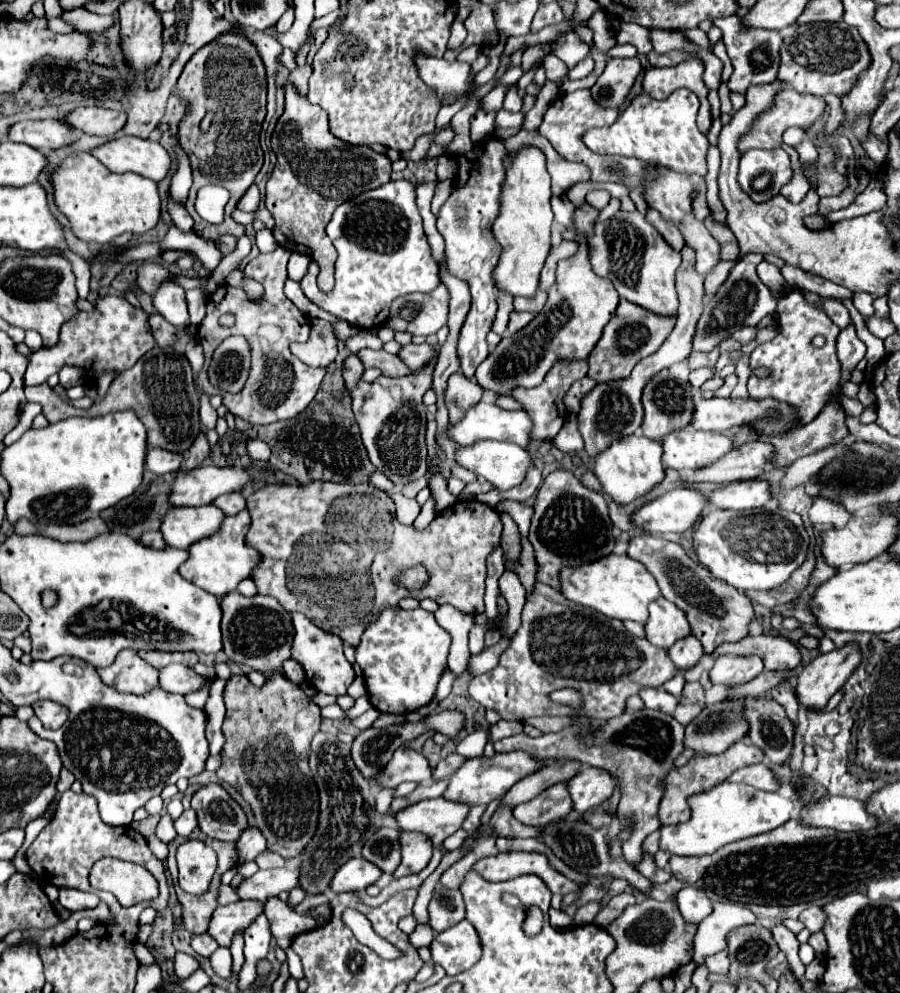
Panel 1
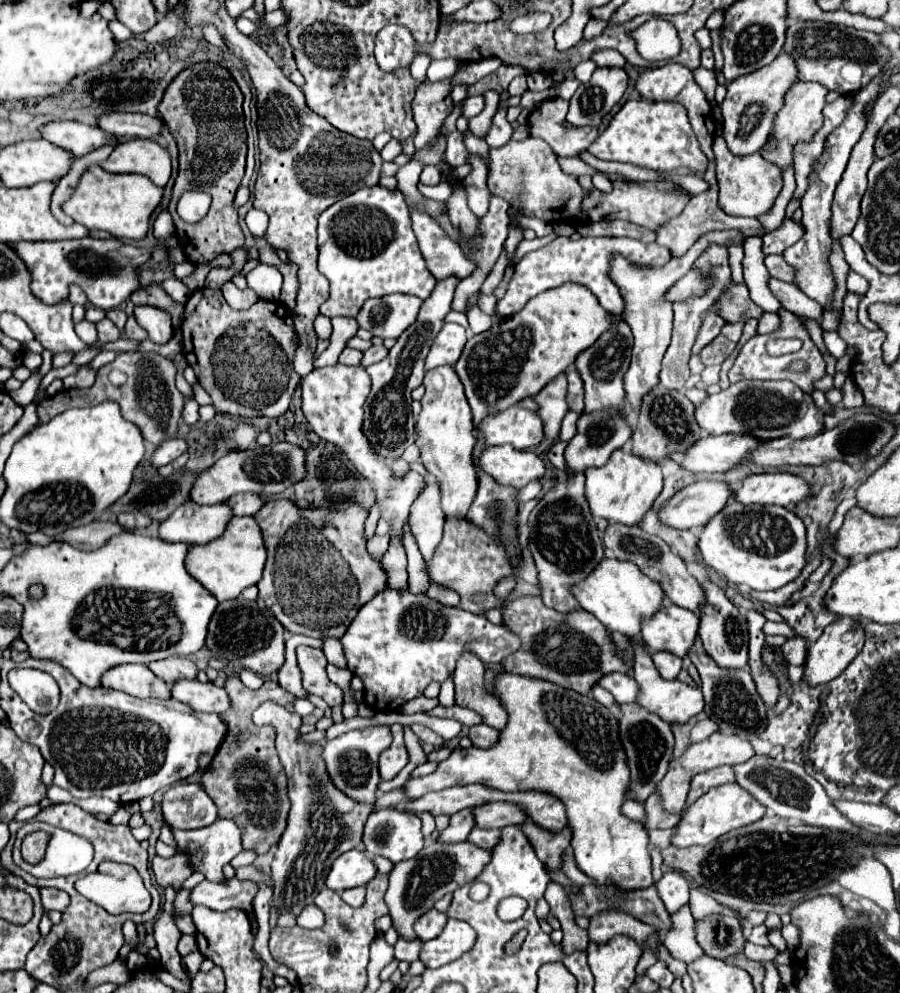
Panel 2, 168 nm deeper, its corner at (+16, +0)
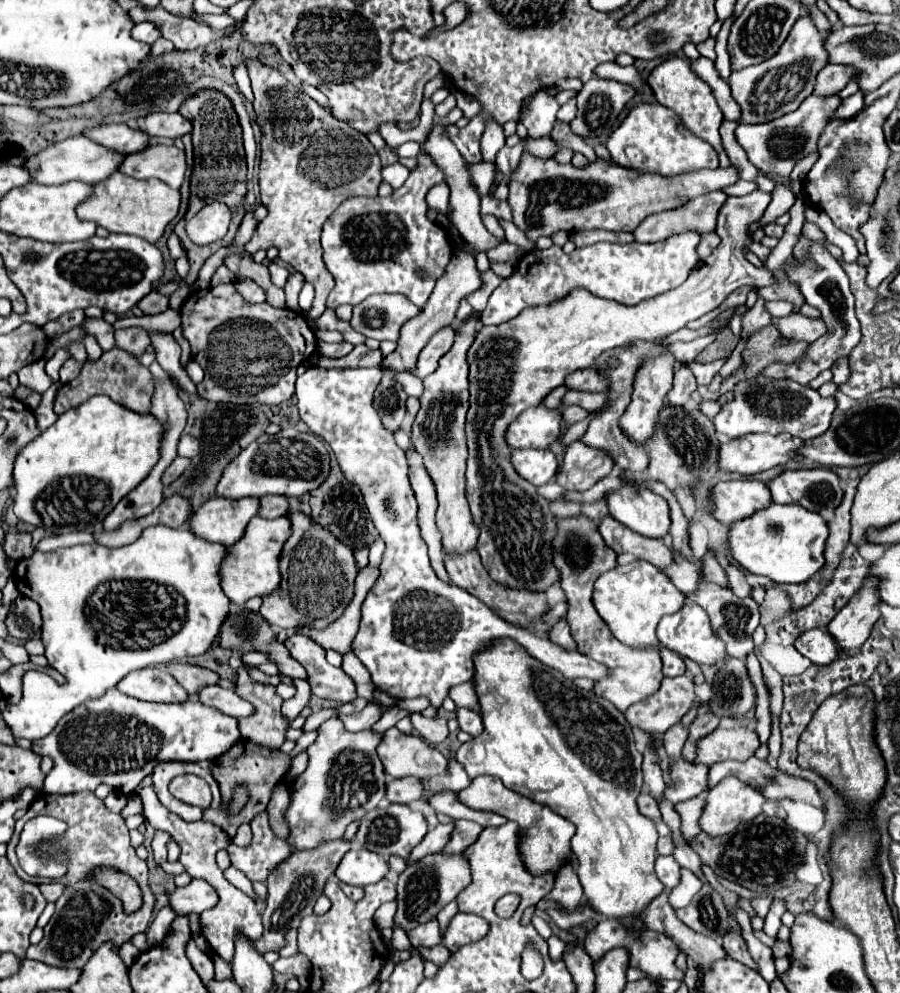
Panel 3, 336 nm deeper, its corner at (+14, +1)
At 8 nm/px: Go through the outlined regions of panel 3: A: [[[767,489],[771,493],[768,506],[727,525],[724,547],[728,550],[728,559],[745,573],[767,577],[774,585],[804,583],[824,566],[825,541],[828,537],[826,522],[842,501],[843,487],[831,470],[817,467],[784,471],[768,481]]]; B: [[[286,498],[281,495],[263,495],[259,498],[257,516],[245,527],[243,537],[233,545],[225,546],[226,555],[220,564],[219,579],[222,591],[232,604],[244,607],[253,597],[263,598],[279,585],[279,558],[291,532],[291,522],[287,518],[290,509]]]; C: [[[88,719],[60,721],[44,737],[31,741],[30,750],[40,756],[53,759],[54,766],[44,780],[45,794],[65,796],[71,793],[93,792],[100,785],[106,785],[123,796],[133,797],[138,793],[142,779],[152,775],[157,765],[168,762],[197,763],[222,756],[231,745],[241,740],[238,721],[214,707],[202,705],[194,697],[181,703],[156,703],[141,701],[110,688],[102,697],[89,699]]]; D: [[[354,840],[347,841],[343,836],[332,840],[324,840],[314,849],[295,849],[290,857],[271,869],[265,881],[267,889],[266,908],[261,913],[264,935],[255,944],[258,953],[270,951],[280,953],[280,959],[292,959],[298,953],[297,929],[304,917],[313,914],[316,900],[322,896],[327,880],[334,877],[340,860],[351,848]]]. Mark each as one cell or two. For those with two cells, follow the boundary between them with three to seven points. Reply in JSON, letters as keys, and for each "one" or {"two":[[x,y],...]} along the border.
{"A":{"two":[[771,502],[793,502],[804,508],[814,510],[826,520]]},"B":{"two":[[257,516],[266,518],[286,516]]},"C":"one","D":{"two":[[296,930],[290,928],[285,933],[283,945],[276,951]]}}

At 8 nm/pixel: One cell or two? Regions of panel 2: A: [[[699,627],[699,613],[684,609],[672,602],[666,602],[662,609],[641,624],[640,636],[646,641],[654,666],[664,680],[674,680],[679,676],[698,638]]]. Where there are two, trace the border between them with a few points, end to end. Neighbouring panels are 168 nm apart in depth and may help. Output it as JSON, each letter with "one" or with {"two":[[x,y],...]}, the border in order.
{"A":{"two":[[650,652],[665,650],[677,655],[684,661]]}}

